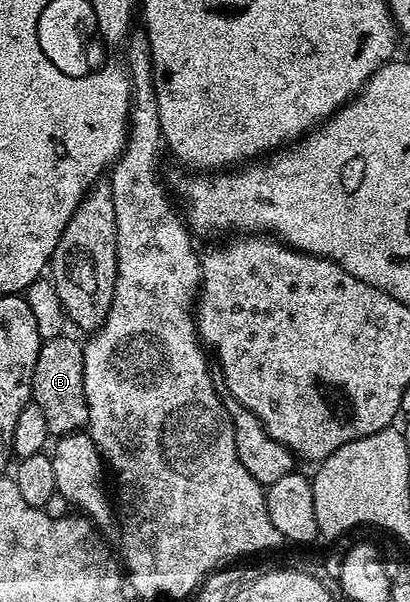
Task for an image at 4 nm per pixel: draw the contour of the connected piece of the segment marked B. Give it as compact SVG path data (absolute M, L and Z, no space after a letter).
M63 335L43 340L36 359L30 388L32 404L40 407L40 411L44 411L48 431L55 438L83 432L90 424L88 403L84 395L83 342L70 336Z

